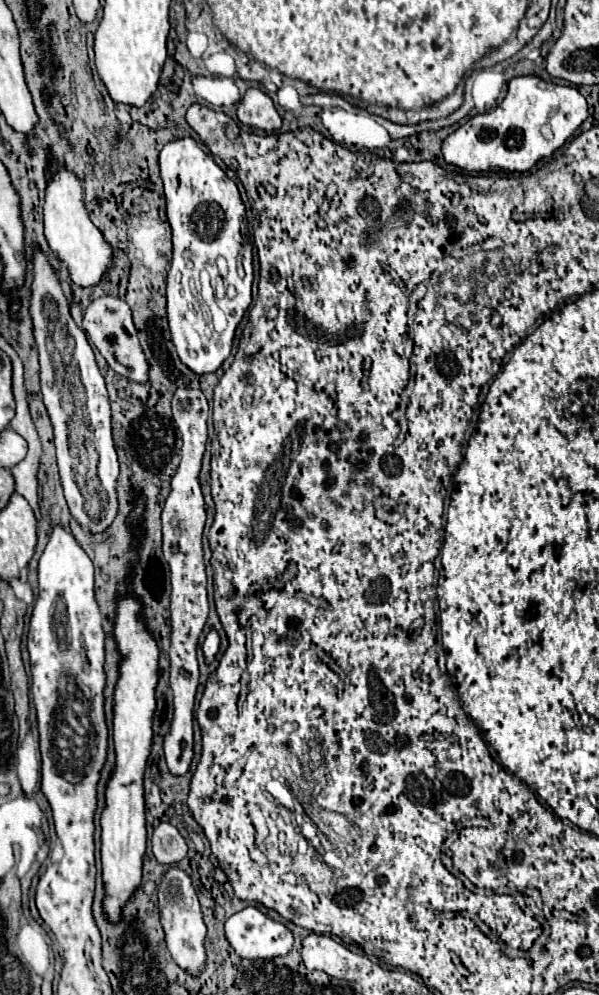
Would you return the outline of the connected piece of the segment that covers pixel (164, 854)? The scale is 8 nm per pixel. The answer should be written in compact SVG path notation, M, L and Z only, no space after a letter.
M162 822L154 830L152 850L154 850L154 856L156 856L158 862L172 866L172 864L176 864L178 860L182 860L186 856L188 846L186 846L186 840L178 832L176 826L172 826L168 822Z

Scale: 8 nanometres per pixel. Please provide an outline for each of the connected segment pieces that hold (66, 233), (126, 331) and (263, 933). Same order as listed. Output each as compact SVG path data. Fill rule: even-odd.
M52 164L52 170L56 174L52 176L48 188L46 188L46 204L44 204L44 234L50 244L50 248L60 256L60 260L66 264L68 276L72 284L78 284L82 288L96 284L112 258L110 246L104 242L100 230L90 222L88 212L82 202L82 184L74 178L74 174L62 170L58 164Z
M114 296L96 298L84 314L82 328L88 334L88 338L94 342L94 346L100 350L100 354L106 358L108 366L114 372L118 372L120 376L124 376L136 384L148 384L150 366L148 366L148 360L144 356L140 340L138 340L138 332L136 332L132 319L132 310L124 300L114 298Z
M244 908L226 920L226 940L240 958L274 958L292 950L292 932L260 912Z

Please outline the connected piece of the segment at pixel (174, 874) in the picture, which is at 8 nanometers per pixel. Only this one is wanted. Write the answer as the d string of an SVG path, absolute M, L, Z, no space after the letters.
M172 866L162 876L162 880L158 884L158 908L160 908L160 922L162 922L164 934L166 934L166 946L172 954L172 958L188 974L192 974L192 976L198 974L198 970L206 962L206 952L204 952L206 924L202 920L202 912L200 912L200 904L198 904L198 896L192 886L192 880L182 868Z

